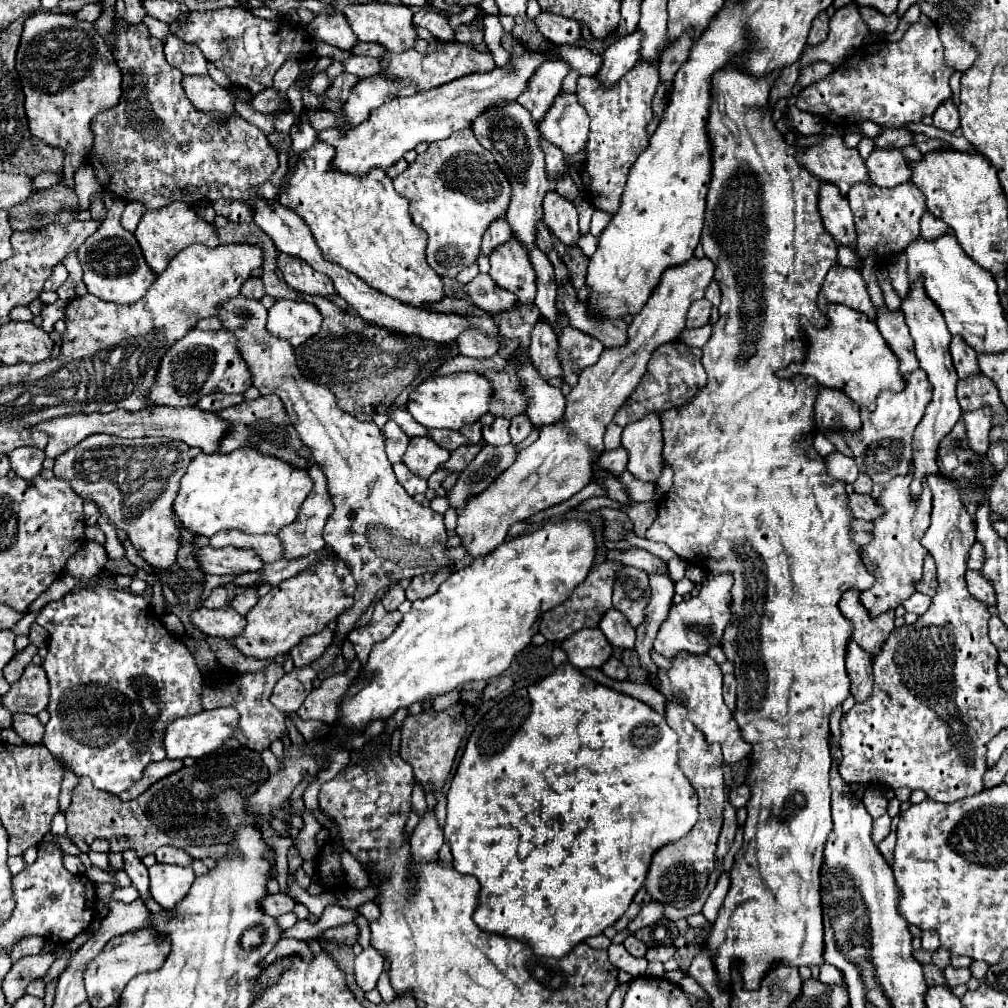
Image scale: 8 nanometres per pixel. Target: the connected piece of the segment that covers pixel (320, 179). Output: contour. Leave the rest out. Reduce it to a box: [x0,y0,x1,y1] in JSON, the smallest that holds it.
[278,140,442,306]

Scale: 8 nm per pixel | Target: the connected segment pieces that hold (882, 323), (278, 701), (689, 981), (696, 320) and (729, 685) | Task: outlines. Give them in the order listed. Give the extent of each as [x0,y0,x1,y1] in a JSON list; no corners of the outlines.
[[876,306,918,372],[270,642,338,712],[679,973,710,1000],[686,300,712,328],[724,674,736,712]]

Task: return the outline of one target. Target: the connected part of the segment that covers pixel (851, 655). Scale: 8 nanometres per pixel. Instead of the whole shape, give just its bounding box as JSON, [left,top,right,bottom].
[846,642,872,702]

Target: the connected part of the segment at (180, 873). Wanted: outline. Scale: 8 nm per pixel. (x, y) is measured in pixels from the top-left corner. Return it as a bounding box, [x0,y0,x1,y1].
[148,864,194,908]

